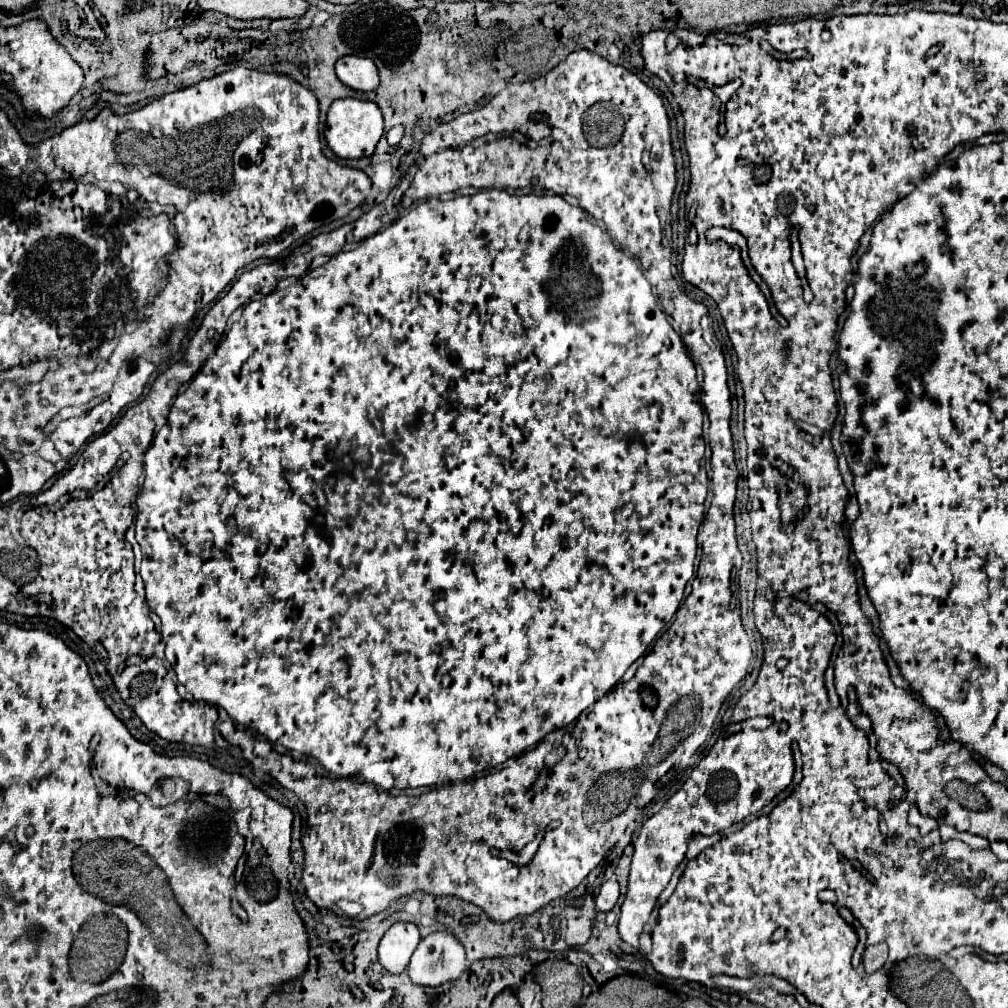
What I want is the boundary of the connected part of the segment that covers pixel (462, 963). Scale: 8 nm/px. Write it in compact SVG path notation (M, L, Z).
M431 933L421 939L409 963L409 977L421 987L439 987L455 981L467 969L463 945L449 933Z

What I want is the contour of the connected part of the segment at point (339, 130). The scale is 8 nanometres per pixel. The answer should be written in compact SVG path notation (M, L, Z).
M337 99L329 113L327 113L327 127L325 127L325 139L329 149L343 159L359 159L359 157L371 157L379 139L383 135L383 117L381 109L371 101L359 101L359 99Z

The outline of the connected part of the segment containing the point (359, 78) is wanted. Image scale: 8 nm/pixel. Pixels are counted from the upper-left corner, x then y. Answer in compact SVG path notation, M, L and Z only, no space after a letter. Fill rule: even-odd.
M347 55L335 65L339 81L355 91L375 91L379 87L379 73L371 59Z

